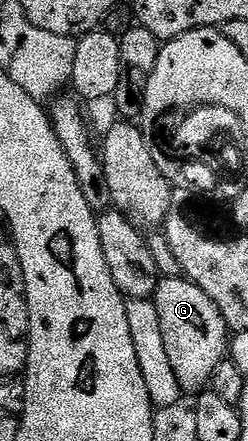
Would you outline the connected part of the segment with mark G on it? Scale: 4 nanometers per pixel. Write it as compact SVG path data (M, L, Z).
M185 277L163 278L154 290L152 301L156 305L156 313L160 313L160 333L164 333L164 350L172 363L172 373L176 373L176 381L180 381L183 392L201 392L209 384L216 365L220 365L228 355L228 328L220 309Z

